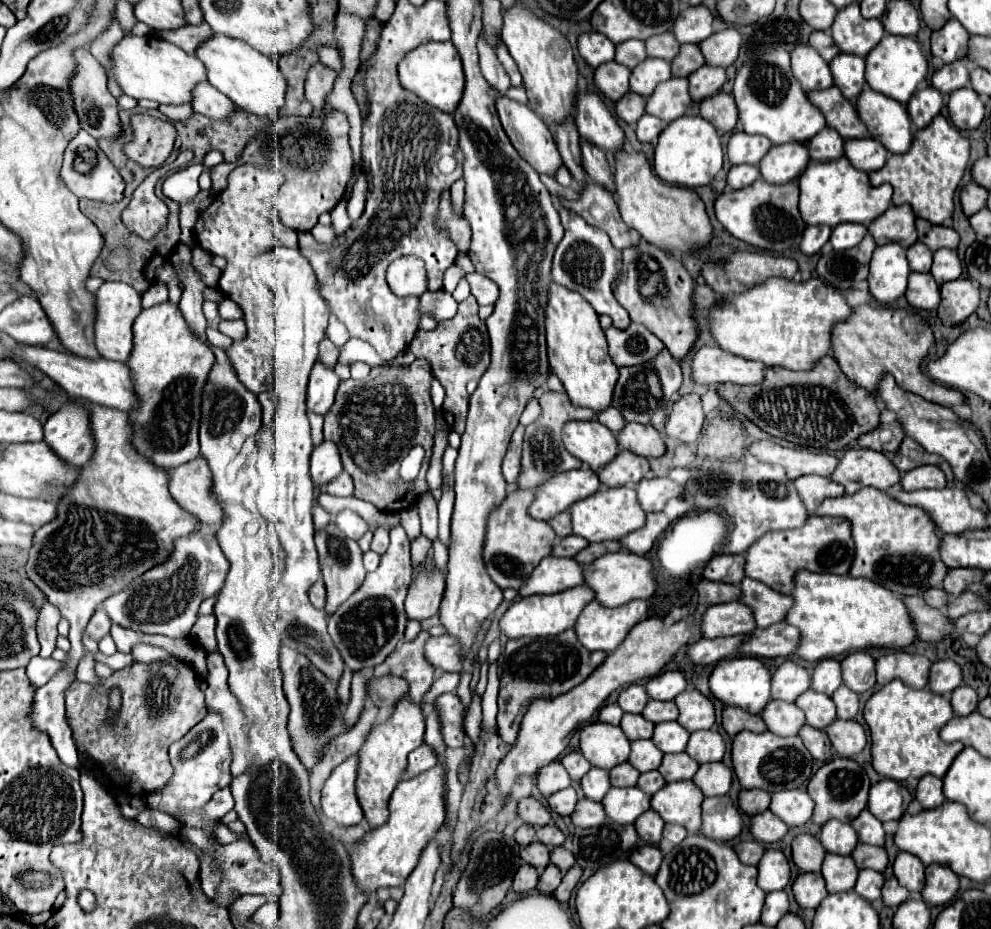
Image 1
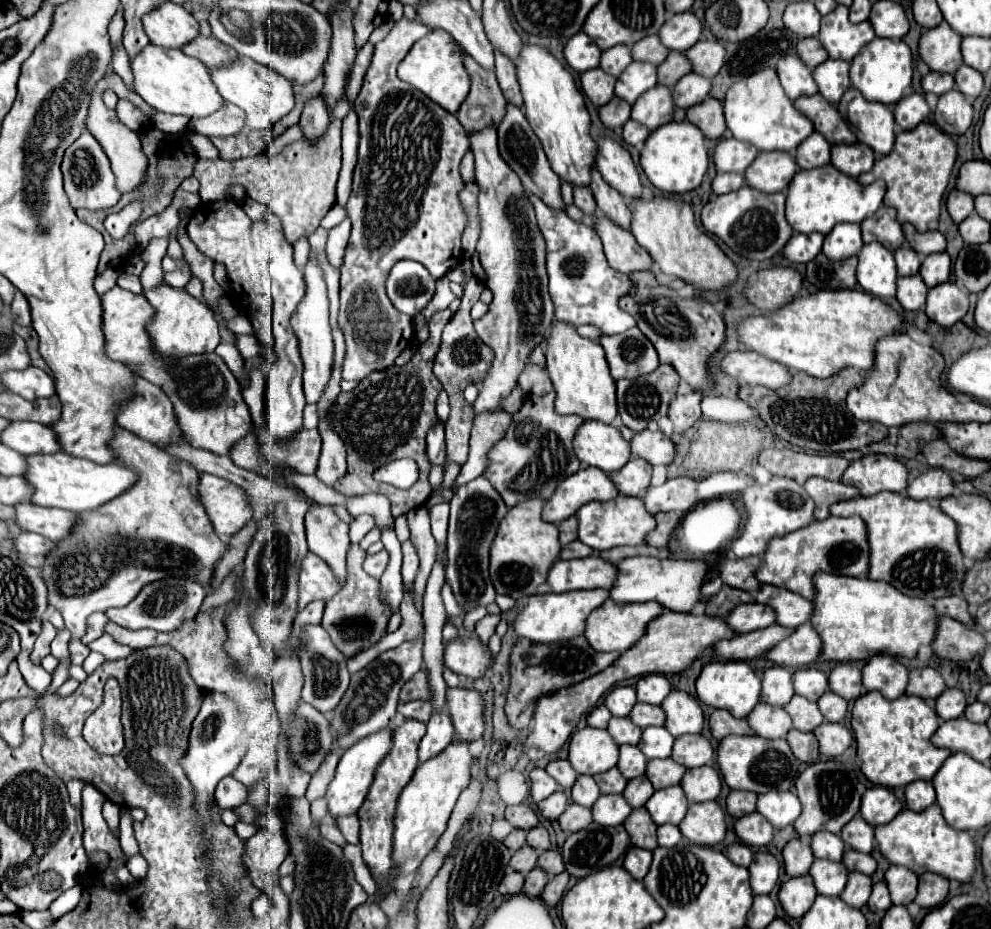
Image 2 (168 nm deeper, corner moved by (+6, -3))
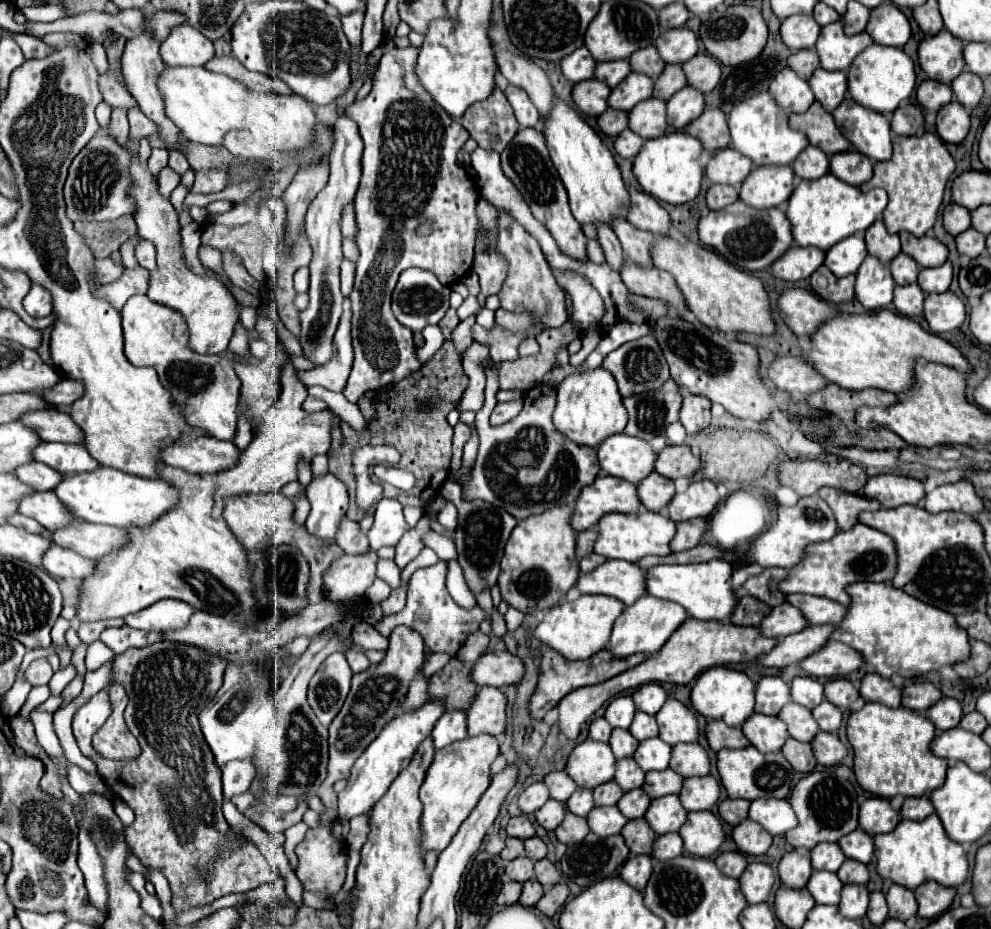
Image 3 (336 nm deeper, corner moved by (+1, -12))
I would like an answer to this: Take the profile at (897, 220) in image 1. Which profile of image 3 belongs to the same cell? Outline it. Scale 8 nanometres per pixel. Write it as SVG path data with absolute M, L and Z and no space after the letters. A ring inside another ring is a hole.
M876 220L866 230L866 248L870 256L876 256L882 262L890 262L900 254L900 238L896 234L890 234L882 220Z

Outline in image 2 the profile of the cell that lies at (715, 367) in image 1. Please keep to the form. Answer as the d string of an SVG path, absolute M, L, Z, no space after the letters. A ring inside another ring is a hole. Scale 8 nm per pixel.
M755 351L727 353L719 365L725 373L747 385L763 385L777 389L791 383L791 371L785 365L765 359Z

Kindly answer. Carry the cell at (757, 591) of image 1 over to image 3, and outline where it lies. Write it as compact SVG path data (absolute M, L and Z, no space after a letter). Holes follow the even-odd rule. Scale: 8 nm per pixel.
M788 594L786 602L796 606L802 616L808 620L810 626L816 624L838 624L842 620L842 612L846 612L846 606L826 600L820 596L808 596L808 594Z

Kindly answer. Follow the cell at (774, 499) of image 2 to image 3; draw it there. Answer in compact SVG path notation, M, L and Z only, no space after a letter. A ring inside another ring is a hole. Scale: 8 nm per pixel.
M804 496L794 506L776 508L776 522L770 526L770 530L766 530L760 538L754 540L754 544L750 546L750 558L762 568L768 568L768 566L780 566L780 568L788 566L790 568L798 564L808 544L830 540L836 532L838 528L834 524L834 514L830 512L828 504L818 496Z

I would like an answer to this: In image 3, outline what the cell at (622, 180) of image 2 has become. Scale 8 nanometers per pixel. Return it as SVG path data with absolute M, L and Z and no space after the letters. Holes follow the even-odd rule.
M628 188L628 192L630 192L630 202L628 202L630 208L628 208L626 220L640 230L650 230L654 234L668 234L670 216L656 202L656 198L636 188Z

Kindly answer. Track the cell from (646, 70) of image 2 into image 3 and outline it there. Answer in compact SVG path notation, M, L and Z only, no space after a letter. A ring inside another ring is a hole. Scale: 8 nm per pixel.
M632 72L630 76L626 76L626 80L622 80L622 84L618 84L612 90L612 94L608 96L608 104L616 110L630 112L638 102L650 98L652 90L654 90L652 78L638 74L638 72Z

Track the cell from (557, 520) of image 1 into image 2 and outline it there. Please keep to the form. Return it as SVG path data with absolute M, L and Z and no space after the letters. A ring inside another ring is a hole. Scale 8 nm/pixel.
M569 517L569 519L565 519L565 521L561 521L559 525L559 541L561 541L561 545L569 545L571 541L575 541L577 539L577 517Z

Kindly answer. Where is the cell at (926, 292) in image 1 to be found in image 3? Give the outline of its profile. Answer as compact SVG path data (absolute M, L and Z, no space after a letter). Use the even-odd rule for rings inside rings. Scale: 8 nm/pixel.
M918 284L896 286L894 290L894 306L898 314L908 318L920 318L924 314L924 298L926 294Z

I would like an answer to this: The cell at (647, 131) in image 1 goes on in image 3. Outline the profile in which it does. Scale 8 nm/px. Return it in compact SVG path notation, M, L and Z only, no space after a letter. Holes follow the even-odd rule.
M624 130L624 132L614 140L614 150L616 150L616 154L622 156L622 158L630 158L630 160L638 156L638 152L642 150L642 146L644 146L644 140L642 140L636 132L632 132L632 130Z

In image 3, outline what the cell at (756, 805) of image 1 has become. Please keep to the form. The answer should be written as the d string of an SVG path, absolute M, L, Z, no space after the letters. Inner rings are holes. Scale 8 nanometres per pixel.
M728 798L728 800L720 802L720 816L728 824L736 826L748 818L748 808L750 808L750 800L730 800Z

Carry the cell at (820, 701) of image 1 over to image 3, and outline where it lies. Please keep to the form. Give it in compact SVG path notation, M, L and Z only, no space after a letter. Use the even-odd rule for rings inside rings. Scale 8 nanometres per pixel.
M796 702L786 704L786 708L782 708L778 718L782 718L788 724L790 736L800 742L810 742L820 732L812 712L806 706L800 706Z

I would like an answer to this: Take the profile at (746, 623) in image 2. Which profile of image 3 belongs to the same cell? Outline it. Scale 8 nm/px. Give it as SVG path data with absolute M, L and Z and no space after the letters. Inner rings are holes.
M780 604L776 608L772 608L772 612L768 616L764 616L760 628L762 636L768 638L782 638L794 632L800 632L802 628L806 628L806 620L802 620L802 614L796 608L790 608L790 604Z

